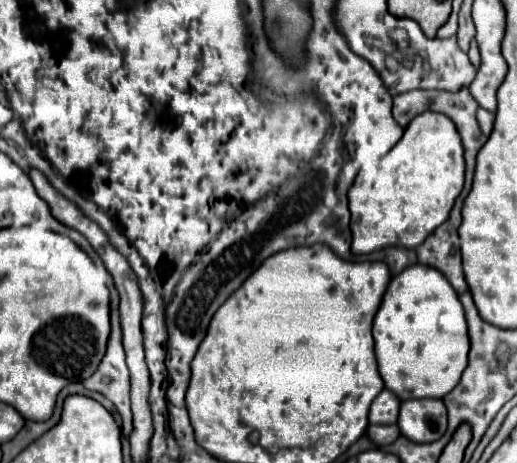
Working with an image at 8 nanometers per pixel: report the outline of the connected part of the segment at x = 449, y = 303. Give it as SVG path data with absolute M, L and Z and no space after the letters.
M414 264L396 274L374 318L378 372L400 400L444 398L468 366L468 330L462 302L436 268Z

